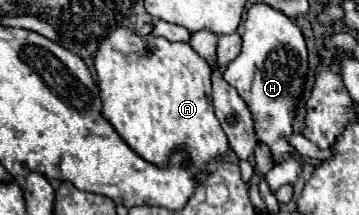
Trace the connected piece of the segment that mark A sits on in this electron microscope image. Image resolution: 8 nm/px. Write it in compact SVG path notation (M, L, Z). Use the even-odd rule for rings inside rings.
M119 27L99 45L95 71L103 117L121 139L149 163L165 165L183 143L191 157L189 161L201 169L209 157L219 157L229 149L211 105L211 67L191 45L171 43L157 35L143 37L133 29ZM145 45L155 45L155 51L143 55L147 51Z

